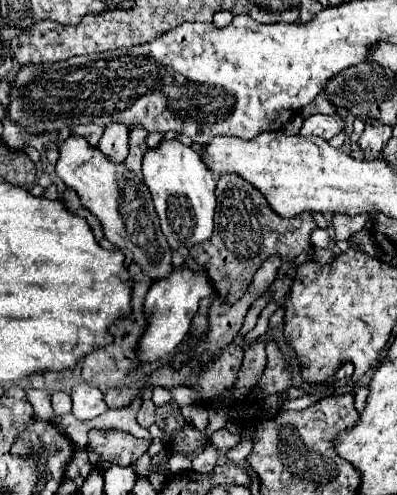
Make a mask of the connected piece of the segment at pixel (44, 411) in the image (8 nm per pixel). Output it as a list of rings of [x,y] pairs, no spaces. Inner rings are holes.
[[[27,389],[27,399],[41,419],[53,419],[55,417],[53,409],[51,409],[51,395],[45,389]]]

